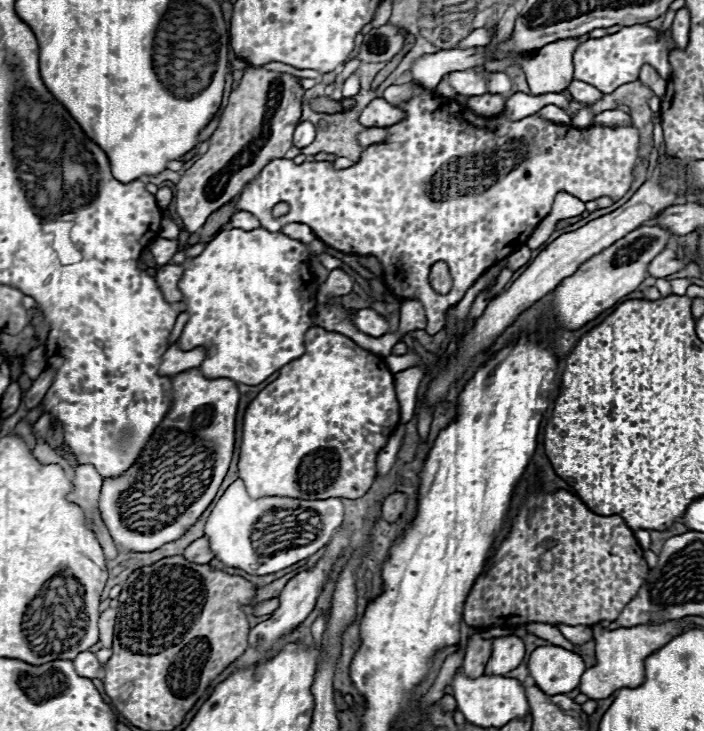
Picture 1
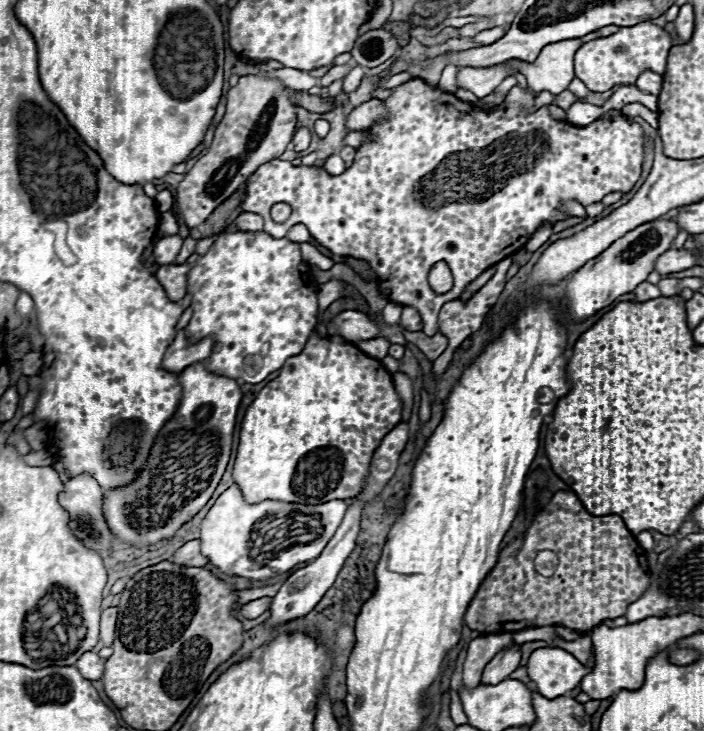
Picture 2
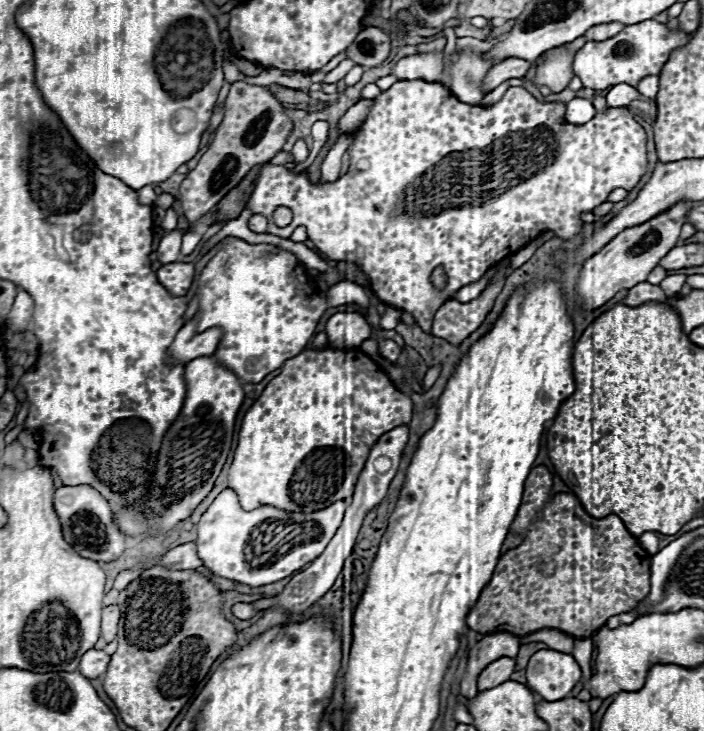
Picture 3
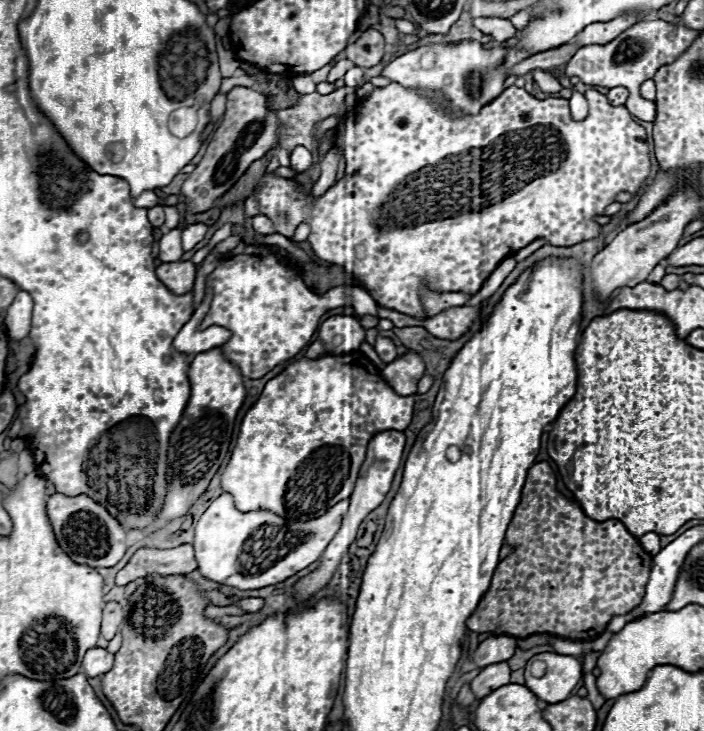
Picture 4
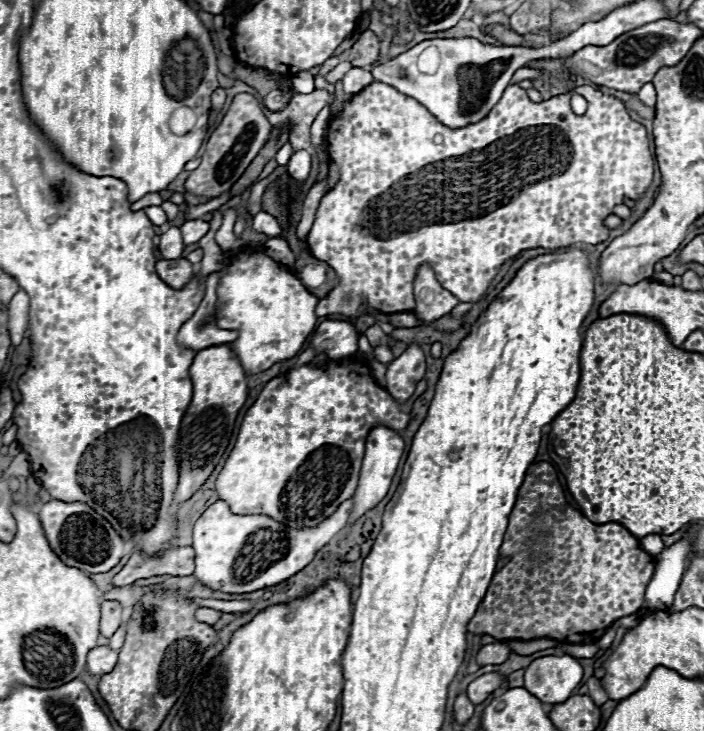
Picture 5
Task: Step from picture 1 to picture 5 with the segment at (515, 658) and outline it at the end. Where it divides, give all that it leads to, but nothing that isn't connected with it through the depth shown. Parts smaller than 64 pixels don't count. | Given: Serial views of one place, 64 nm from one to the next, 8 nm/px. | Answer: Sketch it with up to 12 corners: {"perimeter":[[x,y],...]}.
{"perimeter":[[484,674],[468,684],[466,696],[482,704],[496,688],[500,674]]}

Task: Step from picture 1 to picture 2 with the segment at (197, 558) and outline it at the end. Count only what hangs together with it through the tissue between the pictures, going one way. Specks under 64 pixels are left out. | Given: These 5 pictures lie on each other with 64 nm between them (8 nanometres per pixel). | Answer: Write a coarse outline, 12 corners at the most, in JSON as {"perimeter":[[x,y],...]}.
{"perimeter":[[190,540],[170,558],[180,566],[206,566],[200,540]]}

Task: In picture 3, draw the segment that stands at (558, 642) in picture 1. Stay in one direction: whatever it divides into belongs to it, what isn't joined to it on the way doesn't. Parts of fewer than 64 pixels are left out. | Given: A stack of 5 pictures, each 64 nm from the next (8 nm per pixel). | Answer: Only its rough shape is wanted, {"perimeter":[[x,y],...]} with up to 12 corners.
{"perimeter":[[590,638],[575,639],[573,657],[583,681],[593,675],[590,660],[594,650]]}

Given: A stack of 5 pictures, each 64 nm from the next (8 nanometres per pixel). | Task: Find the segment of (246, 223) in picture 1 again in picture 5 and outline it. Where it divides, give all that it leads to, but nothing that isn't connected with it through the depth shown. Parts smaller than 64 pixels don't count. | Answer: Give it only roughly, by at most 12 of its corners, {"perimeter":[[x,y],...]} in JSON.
{"perimeter":[[268,212],[254,214],[252,230],[268,238],[282,234],[278,220]]}

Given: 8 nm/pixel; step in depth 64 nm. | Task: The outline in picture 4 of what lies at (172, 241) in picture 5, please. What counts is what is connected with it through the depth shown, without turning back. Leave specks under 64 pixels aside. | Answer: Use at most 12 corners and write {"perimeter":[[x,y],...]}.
{"perimeter":[[180,230],[160,238],[162,262],[178,262],[184,250]]}

